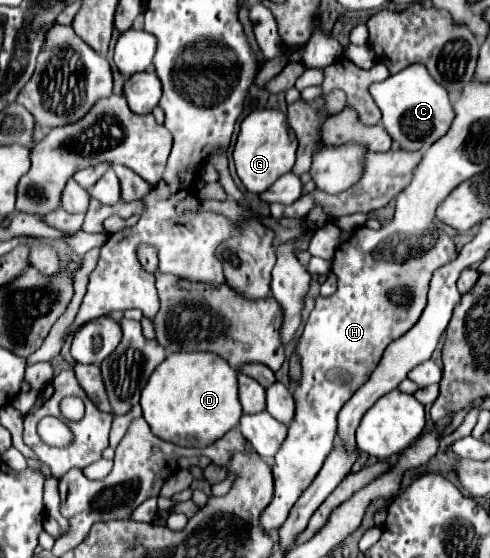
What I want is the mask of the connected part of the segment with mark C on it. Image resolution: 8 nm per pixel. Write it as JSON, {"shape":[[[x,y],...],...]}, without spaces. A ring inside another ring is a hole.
{"shape":[[[411,64],[403,72],[397,72],[383,82],[371,84],[369,92],[383,114],[383,126],[387,134],[395,142],[399,142],[403,150],[429,148],[435,140],[445,136],[447,130],[451,128],[455,110],[449,100],[449,94],[443,86],[431,80],[423,64]]]}

